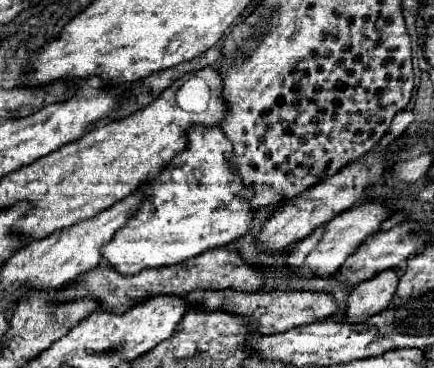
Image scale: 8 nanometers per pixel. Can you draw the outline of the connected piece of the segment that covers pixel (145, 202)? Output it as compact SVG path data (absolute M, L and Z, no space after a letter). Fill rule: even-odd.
M191 127L191 131L187 133L187 147L175 159L171 159L171 163L167 163L157 177L149 177L139 187L139 191L143 193L141 205L137 213L129 217L125 227L115 231L113 239L101 247L103 261L107 261L121 275L135 275L147 267L175 265L179 261L201 255L207 249L225 247L237 237L245 235L251 229L255 215L255 209L249 205L253 191L251 187L243 187L239 183L239 175L235 175L231 163L225 161L225 151L231 151L231 143L227 143L227 137L221 135L219 127ZM241 191L243 195L247 195L247 201L239 197Z

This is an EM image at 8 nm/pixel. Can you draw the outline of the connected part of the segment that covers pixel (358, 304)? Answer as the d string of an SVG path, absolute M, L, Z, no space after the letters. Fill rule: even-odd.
M383 271L369 279L367 283L357 285L349 299L347 299L347 311L345 319L347 323L367 323L371 315L381 313L389 307L391 299L395 297L399 277L395 271Z

